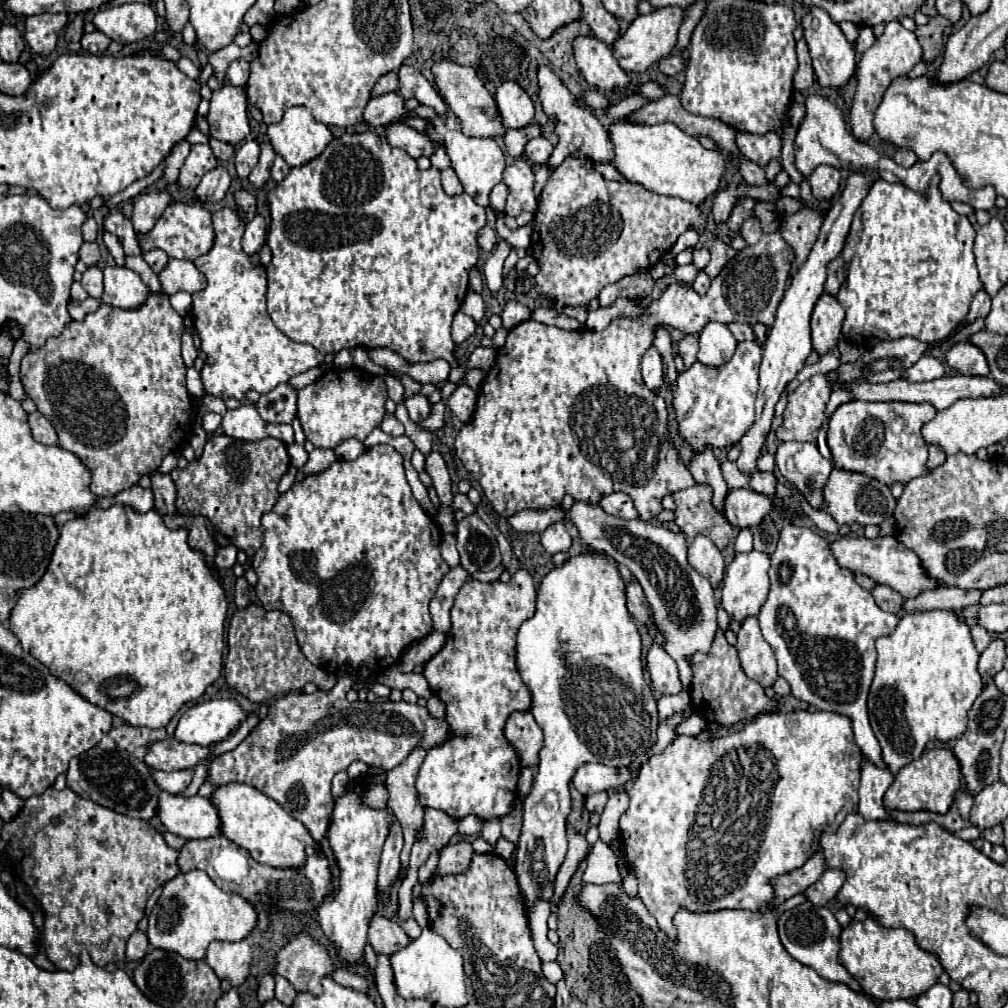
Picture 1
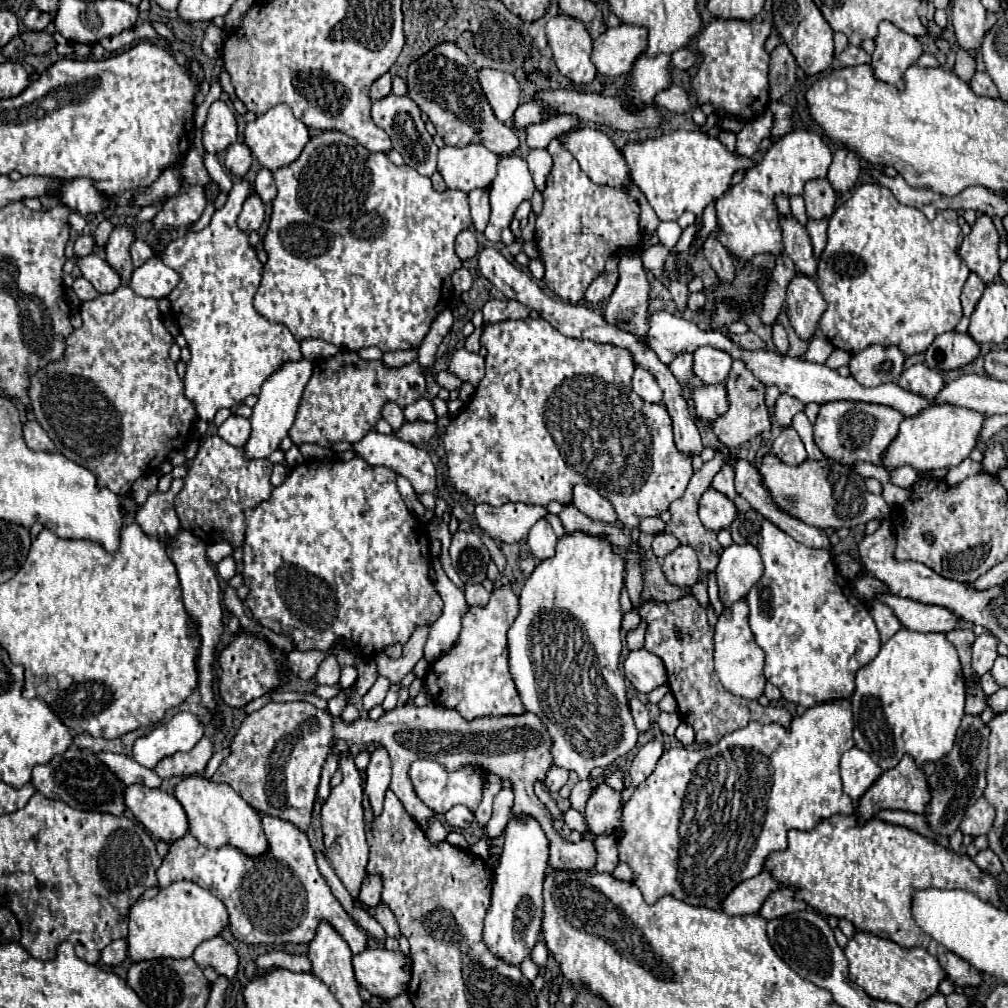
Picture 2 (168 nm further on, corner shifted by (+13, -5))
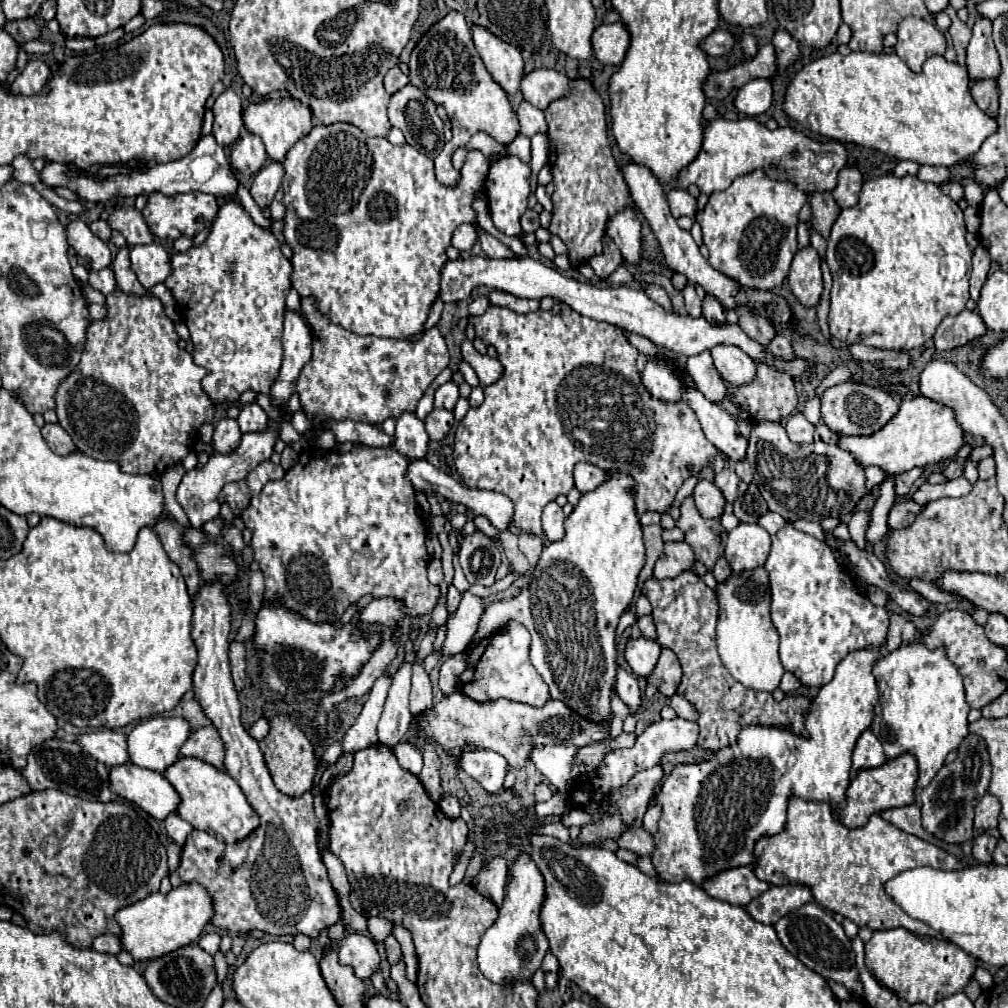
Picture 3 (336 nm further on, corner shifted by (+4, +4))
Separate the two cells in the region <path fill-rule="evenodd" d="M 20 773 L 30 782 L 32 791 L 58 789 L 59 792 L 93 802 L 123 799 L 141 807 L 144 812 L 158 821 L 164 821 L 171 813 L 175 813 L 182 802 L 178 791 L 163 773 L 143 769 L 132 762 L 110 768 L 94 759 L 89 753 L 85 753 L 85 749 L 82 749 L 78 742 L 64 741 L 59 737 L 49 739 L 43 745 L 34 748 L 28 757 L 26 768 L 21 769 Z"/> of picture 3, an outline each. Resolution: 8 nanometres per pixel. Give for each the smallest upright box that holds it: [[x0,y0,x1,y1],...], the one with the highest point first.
[[20,737,120,802],[110,763,182,821]]

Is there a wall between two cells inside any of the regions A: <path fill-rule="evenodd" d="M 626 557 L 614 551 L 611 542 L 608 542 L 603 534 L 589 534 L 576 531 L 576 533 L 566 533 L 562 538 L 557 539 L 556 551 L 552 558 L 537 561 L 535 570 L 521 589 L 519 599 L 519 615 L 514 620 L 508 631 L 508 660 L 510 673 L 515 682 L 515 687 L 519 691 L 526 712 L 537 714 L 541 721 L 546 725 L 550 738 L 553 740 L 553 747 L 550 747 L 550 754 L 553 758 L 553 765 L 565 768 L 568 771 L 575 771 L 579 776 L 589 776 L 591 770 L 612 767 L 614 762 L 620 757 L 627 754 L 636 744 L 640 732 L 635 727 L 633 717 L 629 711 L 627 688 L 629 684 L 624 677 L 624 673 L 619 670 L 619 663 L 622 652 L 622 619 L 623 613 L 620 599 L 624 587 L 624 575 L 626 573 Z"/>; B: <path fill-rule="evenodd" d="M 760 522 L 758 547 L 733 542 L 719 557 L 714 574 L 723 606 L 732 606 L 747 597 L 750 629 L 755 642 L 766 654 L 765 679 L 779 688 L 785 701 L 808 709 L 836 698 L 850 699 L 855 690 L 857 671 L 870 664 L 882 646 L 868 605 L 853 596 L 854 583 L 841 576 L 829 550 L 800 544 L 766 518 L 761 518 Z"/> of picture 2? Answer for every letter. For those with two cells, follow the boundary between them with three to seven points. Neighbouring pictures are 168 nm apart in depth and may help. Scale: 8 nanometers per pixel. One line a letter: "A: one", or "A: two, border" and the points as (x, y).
A: one
B: two, border (758, 547), (763, 569), (746, 594), (747, 596)

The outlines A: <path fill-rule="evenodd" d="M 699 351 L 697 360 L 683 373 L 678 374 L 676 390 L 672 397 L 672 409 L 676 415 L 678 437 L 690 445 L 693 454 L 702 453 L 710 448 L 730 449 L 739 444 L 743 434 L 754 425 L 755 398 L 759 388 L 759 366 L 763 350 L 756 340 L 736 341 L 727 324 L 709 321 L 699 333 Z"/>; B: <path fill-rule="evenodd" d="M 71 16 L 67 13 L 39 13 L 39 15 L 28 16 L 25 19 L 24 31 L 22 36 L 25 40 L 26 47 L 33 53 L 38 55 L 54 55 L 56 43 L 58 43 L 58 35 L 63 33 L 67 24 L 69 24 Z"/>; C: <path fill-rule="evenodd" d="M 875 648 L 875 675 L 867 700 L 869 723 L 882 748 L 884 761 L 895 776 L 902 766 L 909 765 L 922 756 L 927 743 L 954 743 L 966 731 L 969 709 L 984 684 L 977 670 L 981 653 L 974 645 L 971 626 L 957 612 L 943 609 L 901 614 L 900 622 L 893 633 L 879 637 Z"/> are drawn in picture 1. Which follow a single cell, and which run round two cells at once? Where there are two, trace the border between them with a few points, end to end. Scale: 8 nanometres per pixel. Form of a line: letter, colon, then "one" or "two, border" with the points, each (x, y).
A: two, border (739, 342), (731, 356), (718, 365), (704, 364), (696, 360)
B: one
C: one

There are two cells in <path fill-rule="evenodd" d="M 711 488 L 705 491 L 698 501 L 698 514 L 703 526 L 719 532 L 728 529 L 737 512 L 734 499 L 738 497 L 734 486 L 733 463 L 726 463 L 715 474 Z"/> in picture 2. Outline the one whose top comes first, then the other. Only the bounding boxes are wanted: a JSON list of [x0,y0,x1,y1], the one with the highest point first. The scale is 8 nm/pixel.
[[711,462,738,501],[698,487,738,533]]

